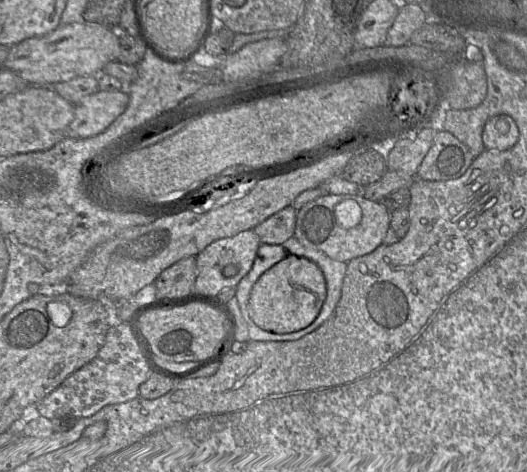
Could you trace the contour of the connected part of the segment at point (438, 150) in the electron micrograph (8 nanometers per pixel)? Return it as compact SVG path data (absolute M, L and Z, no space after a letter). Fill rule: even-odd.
M438 130L416 177L429 181L456 179L468 170L473 160L466 145L450 132Z

